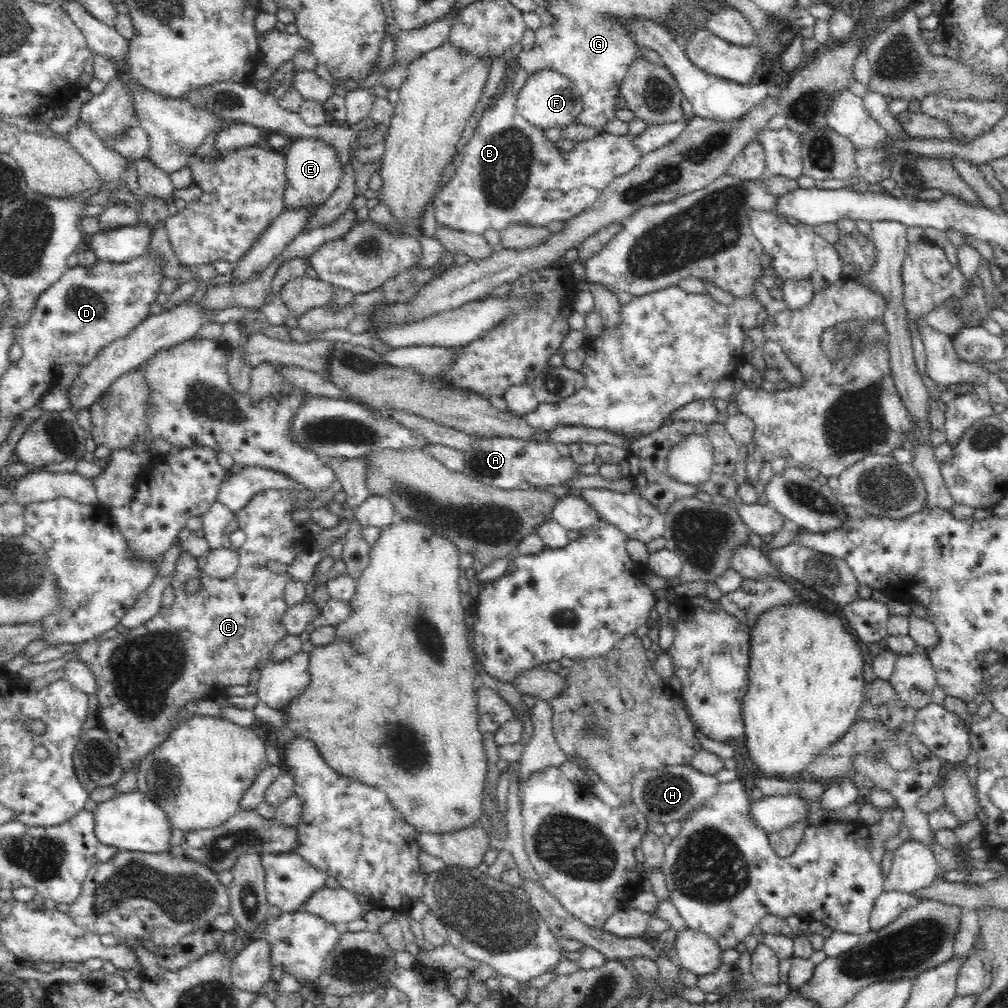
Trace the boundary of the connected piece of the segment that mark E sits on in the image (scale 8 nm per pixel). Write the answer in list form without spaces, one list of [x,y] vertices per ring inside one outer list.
[[[299,138],[286,152],[286,194],[284,206],[305,207],[320,205],[332,194],[343,173],[343,164],[336,148],[326,140]]]

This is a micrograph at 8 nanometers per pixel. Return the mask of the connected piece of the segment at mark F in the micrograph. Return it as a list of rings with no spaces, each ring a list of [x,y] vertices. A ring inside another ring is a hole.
[[[543,68],[530,73],[523,86],[517,91],[516,108],[528,122],[546,131],[554,126],[564,128],[574,123],[583,111],[583,98],[574,82],[559,72]]]

